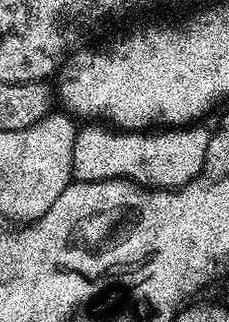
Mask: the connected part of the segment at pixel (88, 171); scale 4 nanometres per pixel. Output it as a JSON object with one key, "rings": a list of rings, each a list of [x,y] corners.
{"rings":[[[86,125],[72,145],[70,174],[80,183],[129,179],[147,189],[177,189],[202,172],[210,136],[211,132],[202,125],[162,129],[157,133],[123,133],[106,125]]]}

